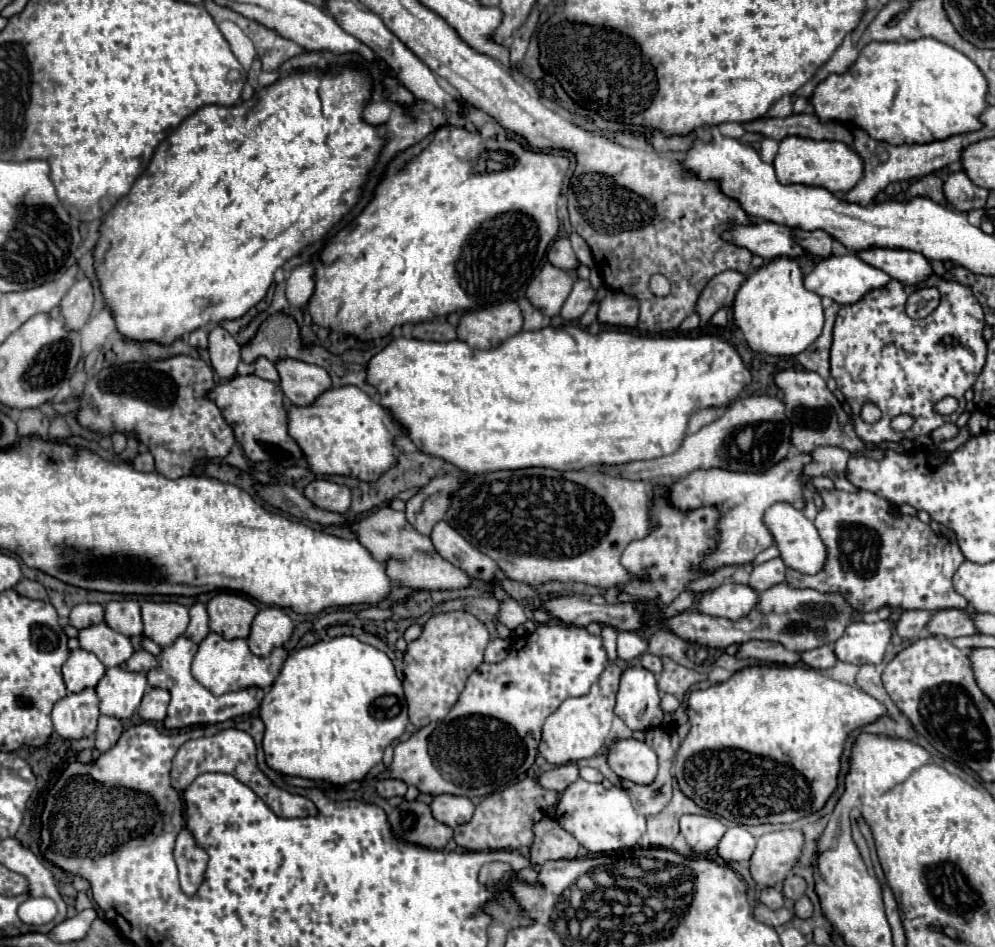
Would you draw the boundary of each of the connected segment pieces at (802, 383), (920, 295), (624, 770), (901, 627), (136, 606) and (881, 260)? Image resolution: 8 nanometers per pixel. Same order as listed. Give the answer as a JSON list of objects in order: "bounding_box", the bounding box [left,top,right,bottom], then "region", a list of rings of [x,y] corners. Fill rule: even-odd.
[{"bounding_box":[774,369,882,457],"region":[[[782,369],[774,377],[778,389],[782,391],[782,403],[786,407],[788,421],[792,421],[790,443],[798,453],[810,453],[816,447],[844,447],[846,451],[864,451],[870,457],[882,457],[882,449],[868,451],[864,443],[858,439],[854,427],[848,423],[848,415],[844,413],[840,401],[830,393],[826,381],[814,371],[804,369]]]},{"bounding_box":[906,287,940,319],"region":[[[924,287],[924,289],[916,289],[906,303],[906,313],[912,319],[922,319],[926,317],[930,311],[934,311],[938,307],[940,301],[940,291],[936,287]]]},{"bounding_box":[608,739,658,785],"region":[[[622,739],[608,745],[608,765],[610,769],[632,783],[648,785],[656,779],[658,759],[656,753],[636,739]]]},{"bounding_box":[894,611,932,639],"region":[[[904,611],[900,615],[900,619],[894,623],[894,629],[896,629],[898,637],[912,639],[924,631],[930,617],[932,617],[930,611]]]},{"bounding_box":[106,599,142,637],"region":[[[134,599],[126,601],[110,601],[106,605],[106,619],[114,631],[132,637],[142,635],[142,617],[140,617],[140,603]]]},{"bounding_box":[856,247,932,285],"region":[[[868,247],[868,251],[858,251],[856,255],[860,259],[864,259],[864,263],[868,263],[876,269],[882,269],[892,279],[898,279],[906,285],[916,285],[932,273],[930,261],[916,251]]]}]

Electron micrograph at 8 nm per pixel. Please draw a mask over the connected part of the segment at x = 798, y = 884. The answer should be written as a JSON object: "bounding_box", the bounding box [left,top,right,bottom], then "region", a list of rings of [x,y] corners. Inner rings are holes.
{"bounding_box":[784,875,806,901],"region":[[[792,875],[784,881],[784,897],[792,899],[792,901],[798,901],[804,893],[806,893],[806,881],[802,877]]]}

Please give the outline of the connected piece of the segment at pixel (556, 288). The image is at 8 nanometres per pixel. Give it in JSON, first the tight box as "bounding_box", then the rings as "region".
{"bounding_box":[526,263,574,317],"region":[[[546,263],[542,271],[536,275],[536,279],[528,285],[526,297],[532,303],[532,307],[536,307],[538,311],[544,311],[544,315],[548,317],[554,317],[558,315],[560,307],[570,295],[572,285],[574,281],[566,271]]]}

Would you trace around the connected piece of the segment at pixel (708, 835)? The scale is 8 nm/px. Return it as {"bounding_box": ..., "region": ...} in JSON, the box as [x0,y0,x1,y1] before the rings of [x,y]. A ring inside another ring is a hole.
{"bounding_box":[680,815,728,853],"region":[[[684,815],[680,819],[680,831],[694,849],[694,853],[706,853],[714,849],[726,829],[728,827],[718,817],[710,815]]]}

